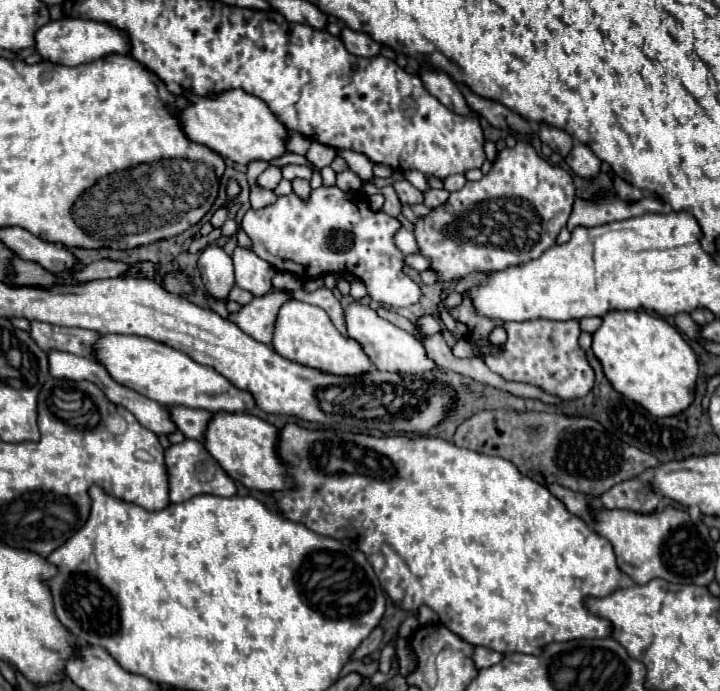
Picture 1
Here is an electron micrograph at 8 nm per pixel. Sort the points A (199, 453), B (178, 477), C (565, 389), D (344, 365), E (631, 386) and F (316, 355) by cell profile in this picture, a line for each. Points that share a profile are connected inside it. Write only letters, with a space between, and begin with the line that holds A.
A B
C
D F
E

